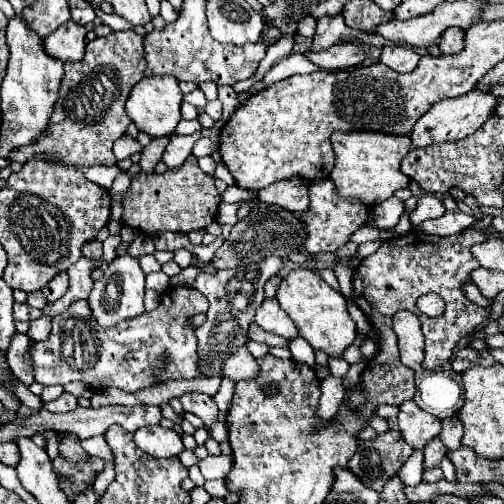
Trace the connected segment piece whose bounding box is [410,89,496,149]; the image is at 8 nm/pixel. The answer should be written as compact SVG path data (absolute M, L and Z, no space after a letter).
M470 91L458 99L450 99L450 101L438 101L438 105L432 105L428 113L424 113L412 133L412 147L414 149L422 149L422 147L430 147L430 145L442 145L446 141L458 141L464 139L468 135L472 135L478 125L482 125L482 121L486 121L486 117L490 117L490 113L494 113L496 107L496 97L490 93L482 93L482 91Z

